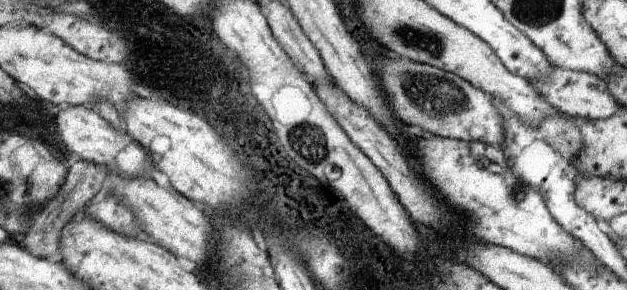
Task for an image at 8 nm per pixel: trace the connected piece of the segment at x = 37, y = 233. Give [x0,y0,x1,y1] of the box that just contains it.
[23,159,109,260]

